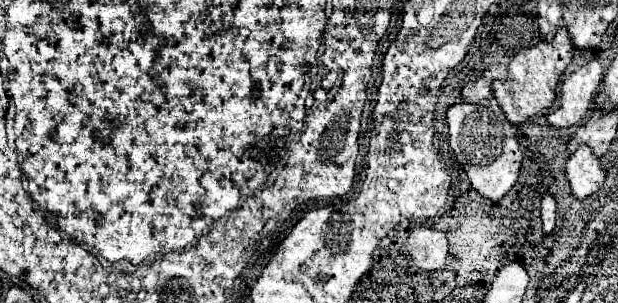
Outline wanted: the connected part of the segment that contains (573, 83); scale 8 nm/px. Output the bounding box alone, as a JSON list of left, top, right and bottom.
[547,60,601,128]

